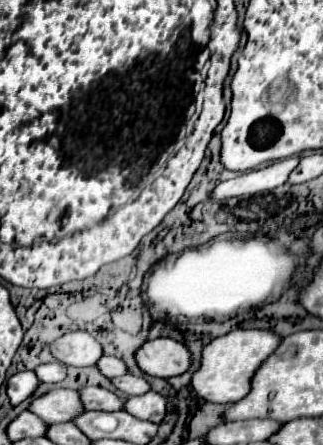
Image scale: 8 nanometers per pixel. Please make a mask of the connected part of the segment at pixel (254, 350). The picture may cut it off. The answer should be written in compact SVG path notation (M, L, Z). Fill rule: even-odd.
M235 329L209 341L201 351L199 369L191 375L191 389L209 403L235 403L235 399L247 395L251 389L251 373L255 373L255 367L259 367L259 363L263 363L277 345L279 337L265 329Z

